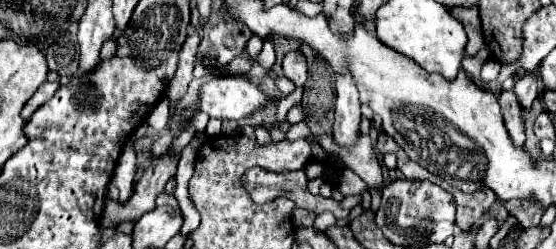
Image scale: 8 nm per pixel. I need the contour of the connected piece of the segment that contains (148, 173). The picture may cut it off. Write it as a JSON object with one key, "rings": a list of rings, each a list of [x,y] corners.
{"rings":[[[163,155],[155,165],[145,169],[143,177],[137,181],[133,195],[125,201],[113,201],[107,199],[105,203],[105,213],[101,217],[101,229],[113,229],[123,221],[139,221],[147,211],[155,209],[155,199],[157,195],[165,189],[165,183],[175,175],[177,169],[177,159]]]}

